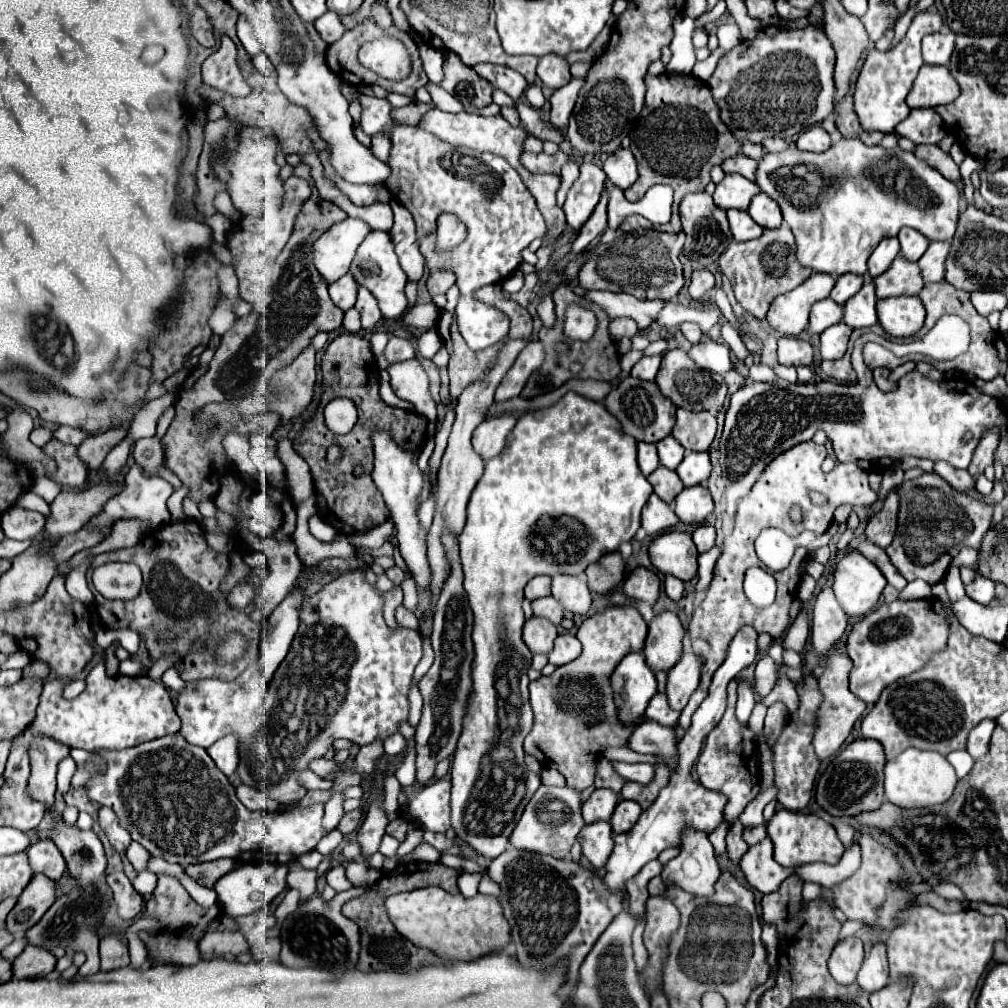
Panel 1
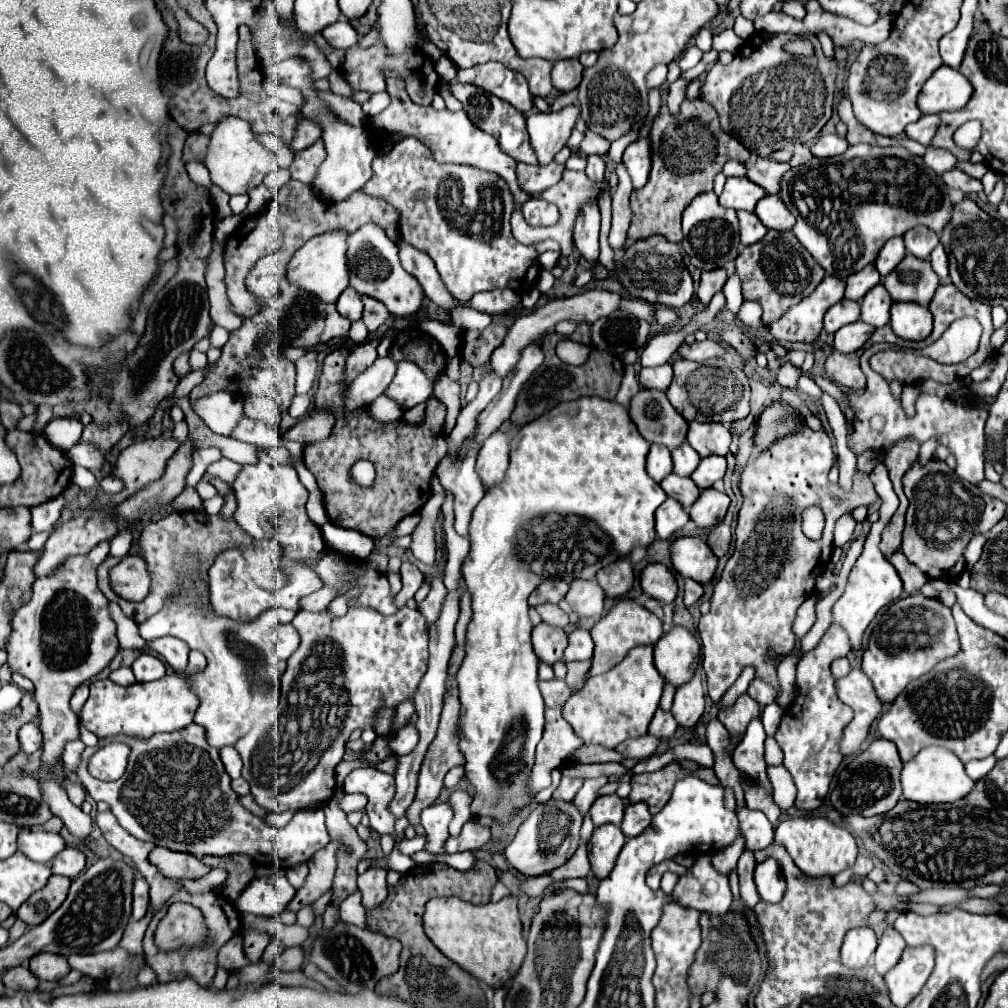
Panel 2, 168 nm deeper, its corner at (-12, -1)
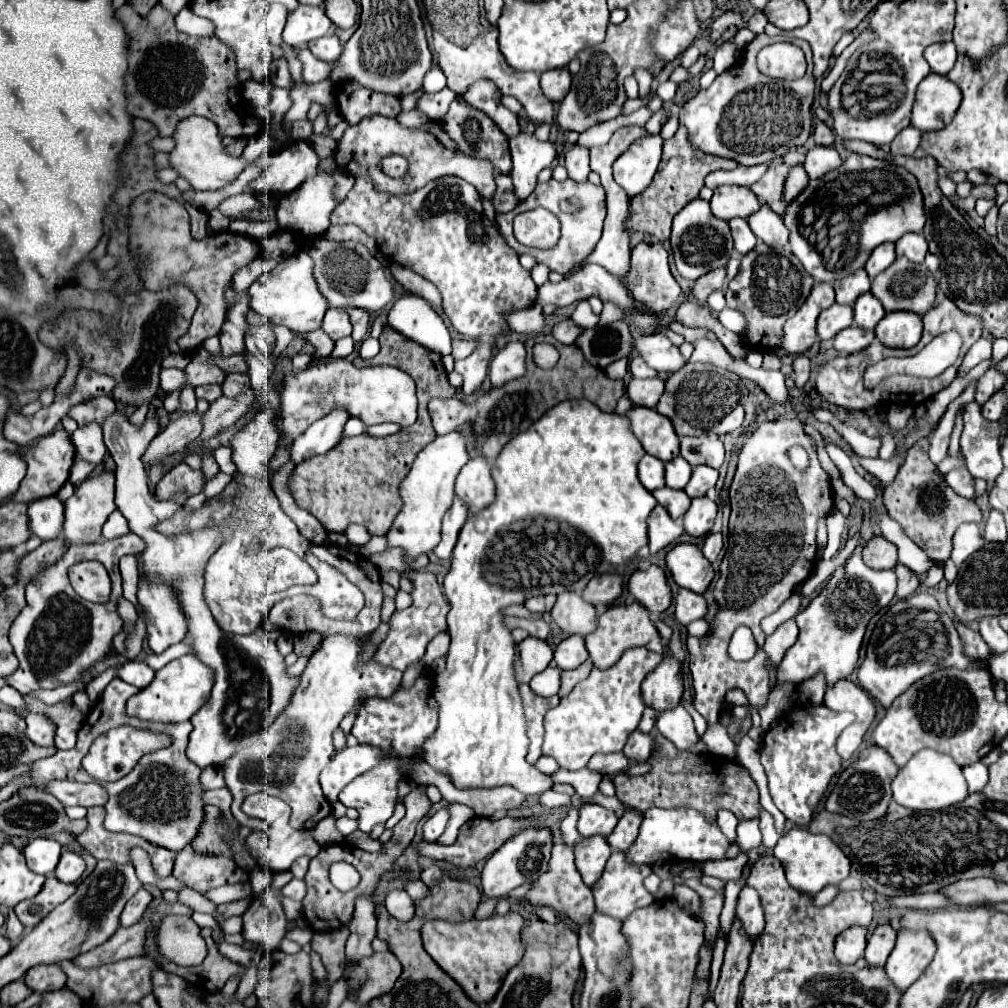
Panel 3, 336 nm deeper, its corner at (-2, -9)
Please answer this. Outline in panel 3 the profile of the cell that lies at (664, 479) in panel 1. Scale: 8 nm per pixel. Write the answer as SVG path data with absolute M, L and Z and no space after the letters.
M662 486L662 488L654 490L652 494L658 500L658 504L664 506L674 520L680 518L690 508L690 498L688 498L688 494L684 490L674 490L674 488Z

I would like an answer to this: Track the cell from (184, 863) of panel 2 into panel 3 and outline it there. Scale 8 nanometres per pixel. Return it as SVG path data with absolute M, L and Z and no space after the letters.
M186 848L176 856L174 876L200 894L222 884L236 884L248 880L248 874L238 868L232 858L204 856L196 854L192 848Z

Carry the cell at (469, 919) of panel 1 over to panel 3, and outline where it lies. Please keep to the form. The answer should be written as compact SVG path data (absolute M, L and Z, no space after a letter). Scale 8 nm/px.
M510 910L508 914L492 914L486 920L466 920L466 922L448 922L448 920L428 920L422 926L422 942L424 950L432 956L432 960L452 976L464 992L476 1002L490 1002L500 990L504 976L510 968L514 968L522 958L522 940L520 930L524 926L524 918Z

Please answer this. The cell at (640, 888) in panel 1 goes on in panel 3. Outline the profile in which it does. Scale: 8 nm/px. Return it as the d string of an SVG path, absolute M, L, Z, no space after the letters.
M614 852L602 878L592 886L596 910L624 920L636 908L652 904L652 896L644 888L644 878L650 874L650 866L628 866L624 860L616 860Z

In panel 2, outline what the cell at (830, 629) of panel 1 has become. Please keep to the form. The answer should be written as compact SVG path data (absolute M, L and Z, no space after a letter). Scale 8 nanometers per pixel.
M832 624L822 636L820 644L814 650L806 652L798 662L798 674L796 674L798 696L794 698L790 708L786 708L778 732L774 736L784 752L784 766L792 774L798 788L796 796L798 810L816 810L824 802L832 776L842 762L840 738L842 730L852 720L854 712L852 708L848 708L838 700L830 664L836 658L848 656L848 652L850 652L848 636L844 636L844 632L840 632L840 628Z

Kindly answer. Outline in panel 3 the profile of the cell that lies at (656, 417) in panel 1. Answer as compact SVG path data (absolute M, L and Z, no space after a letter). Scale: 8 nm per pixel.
M632 406L626 412L626 416L630 420L632 434L640 440L642 448L650 456L668 462L680 454L678 436L670 420L666 420L666 416L658 414L654 408L642 408L642 406Z

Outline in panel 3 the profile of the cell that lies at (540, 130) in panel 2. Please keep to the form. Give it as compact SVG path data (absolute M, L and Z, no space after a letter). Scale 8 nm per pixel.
M522 130L518 136L510 138L510 154L514 168L510 172L514 180L514 192L520 200L532 194L538 182L538 174L556 160L556 144L538 140L532 132Z

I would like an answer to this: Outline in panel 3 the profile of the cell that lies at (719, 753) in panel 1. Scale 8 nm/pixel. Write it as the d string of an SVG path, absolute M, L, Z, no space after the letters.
M742 820L738 824L738 846L744 850L752 850L762 842L762 832L758 826L758 820Z

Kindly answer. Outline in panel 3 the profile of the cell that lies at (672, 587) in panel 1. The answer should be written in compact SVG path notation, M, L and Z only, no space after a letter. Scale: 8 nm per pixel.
M680 588L678 590L678 596L676 596L676 620L680 624L690 624L692 620L698 620L698 618L704 618L708 612L708 606L706 606L706 600L692 592L692 590L684 590Z

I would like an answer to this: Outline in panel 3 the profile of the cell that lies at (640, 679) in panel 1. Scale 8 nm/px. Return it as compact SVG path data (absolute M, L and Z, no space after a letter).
M630 648L612 668L594 668L590 676L582 680L568 696L560 698L560 704L556 708L548 710L544 718L544 756L556 758L556 762L566 770L580 770L598 752L620 752L630 732L638 728L638 722L646 708L640 684L652 666L656 666L660 660L660 654L654 654L646 648Z

